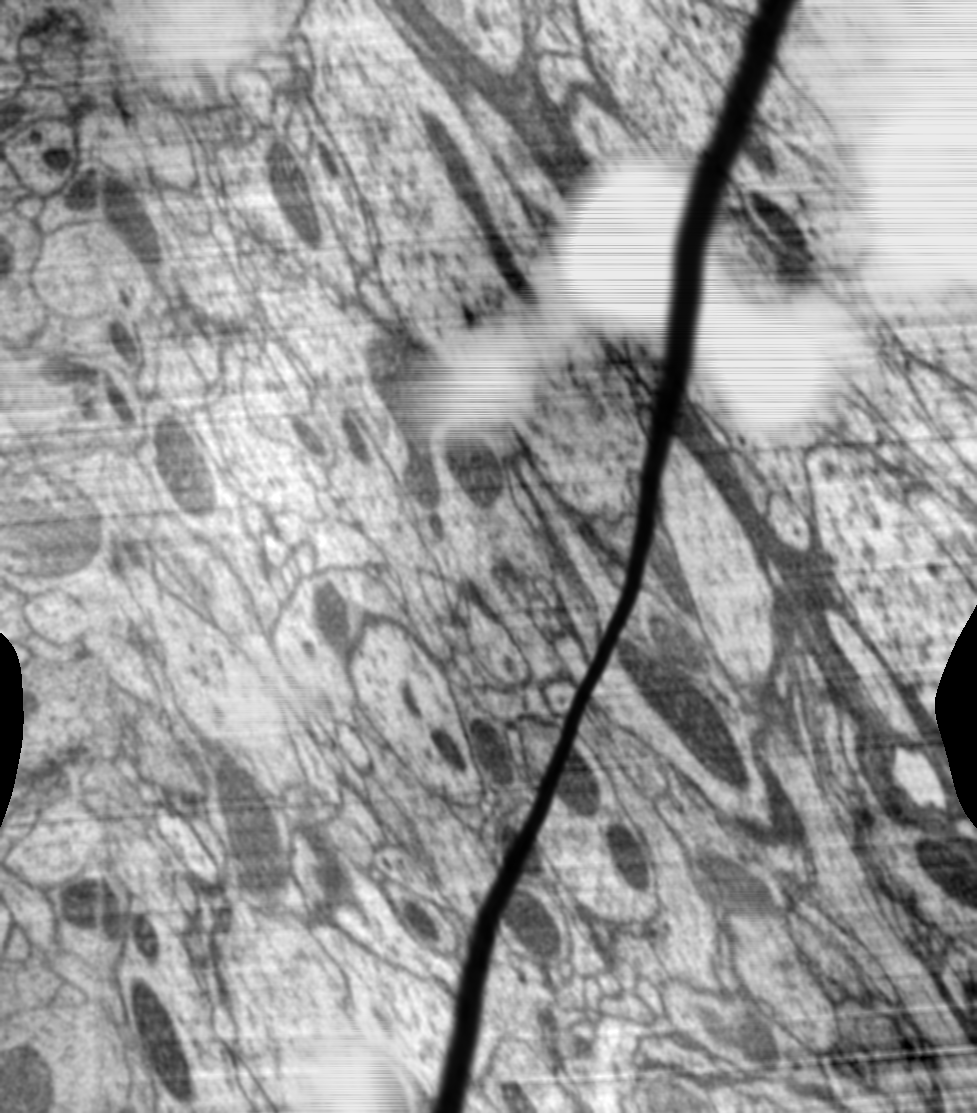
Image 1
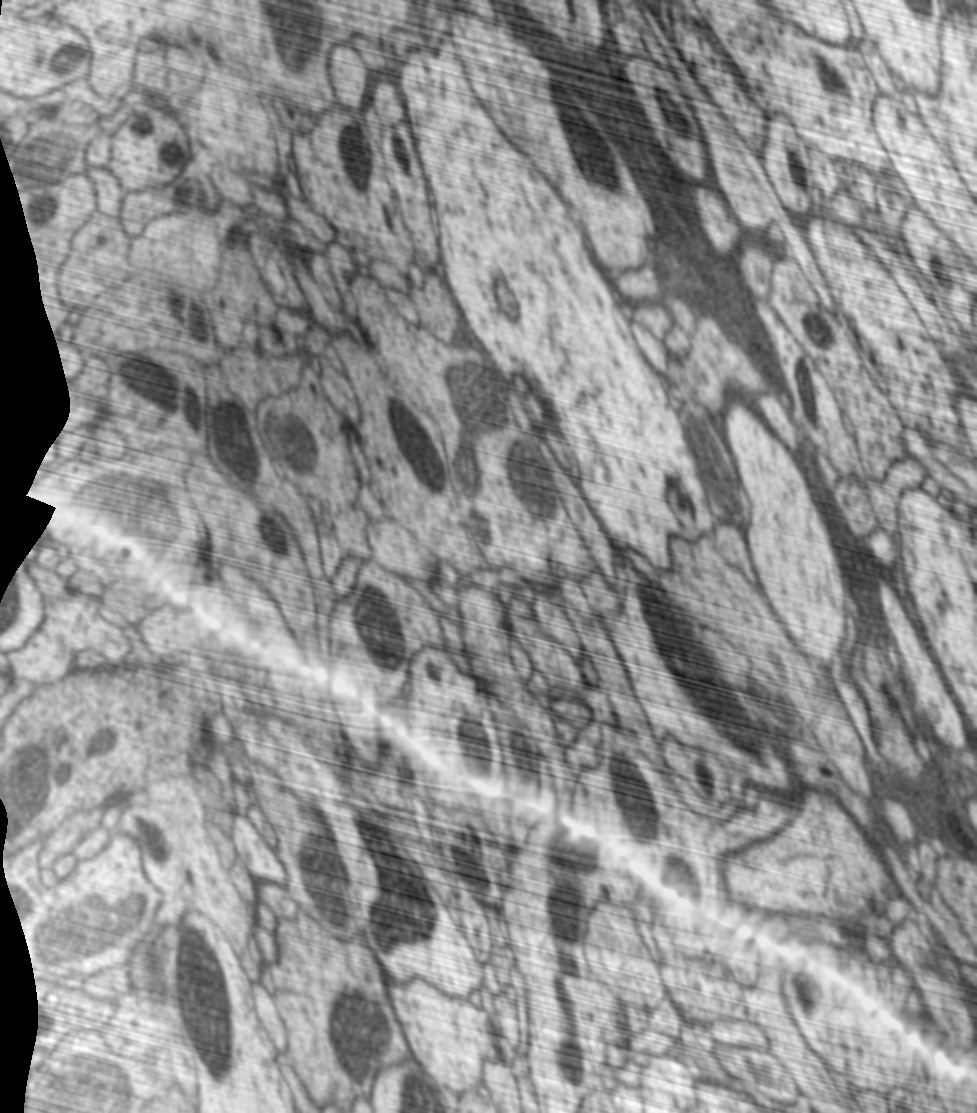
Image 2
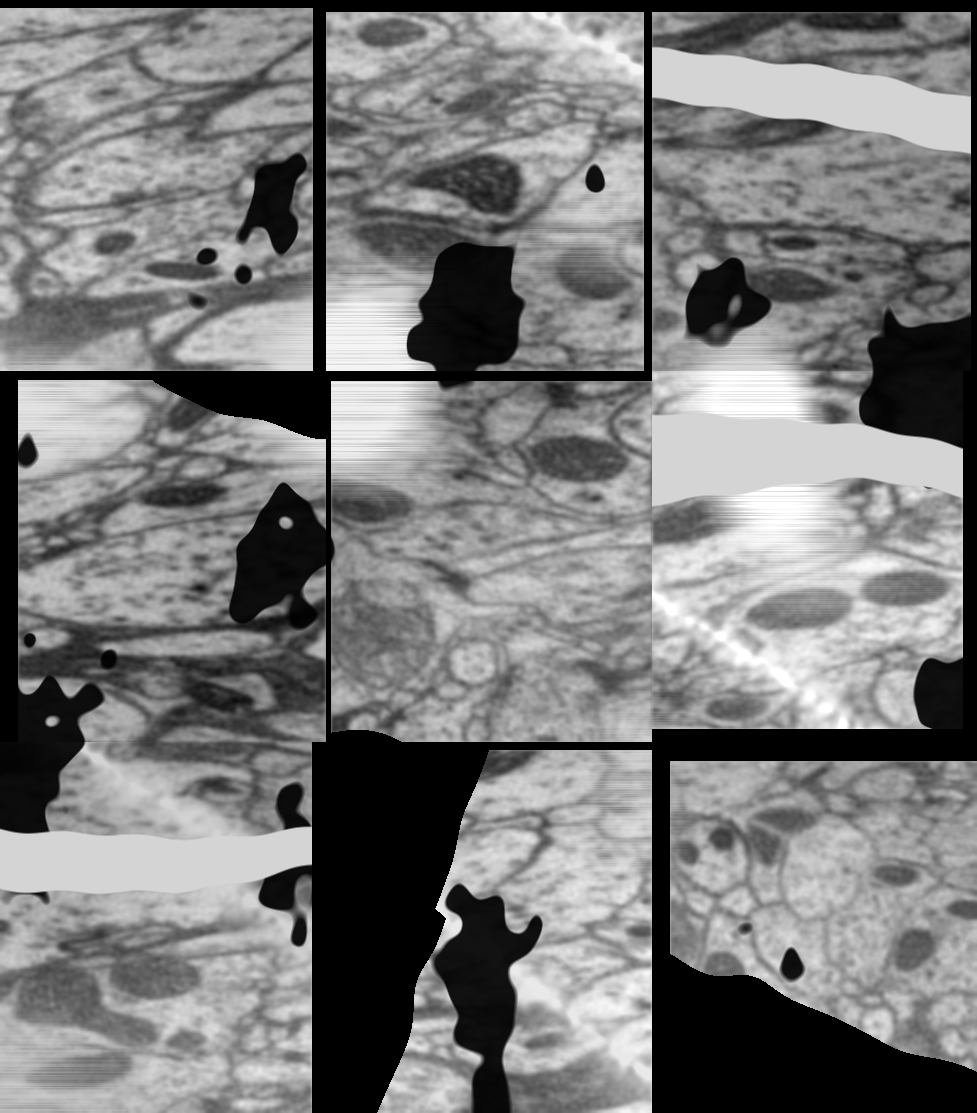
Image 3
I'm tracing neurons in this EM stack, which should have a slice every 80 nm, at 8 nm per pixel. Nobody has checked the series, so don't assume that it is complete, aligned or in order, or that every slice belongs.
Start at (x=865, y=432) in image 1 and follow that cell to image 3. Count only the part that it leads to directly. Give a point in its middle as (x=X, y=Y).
(x=285, y=148)

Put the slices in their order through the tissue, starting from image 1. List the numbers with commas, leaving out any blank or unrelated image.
1, 3, 2

